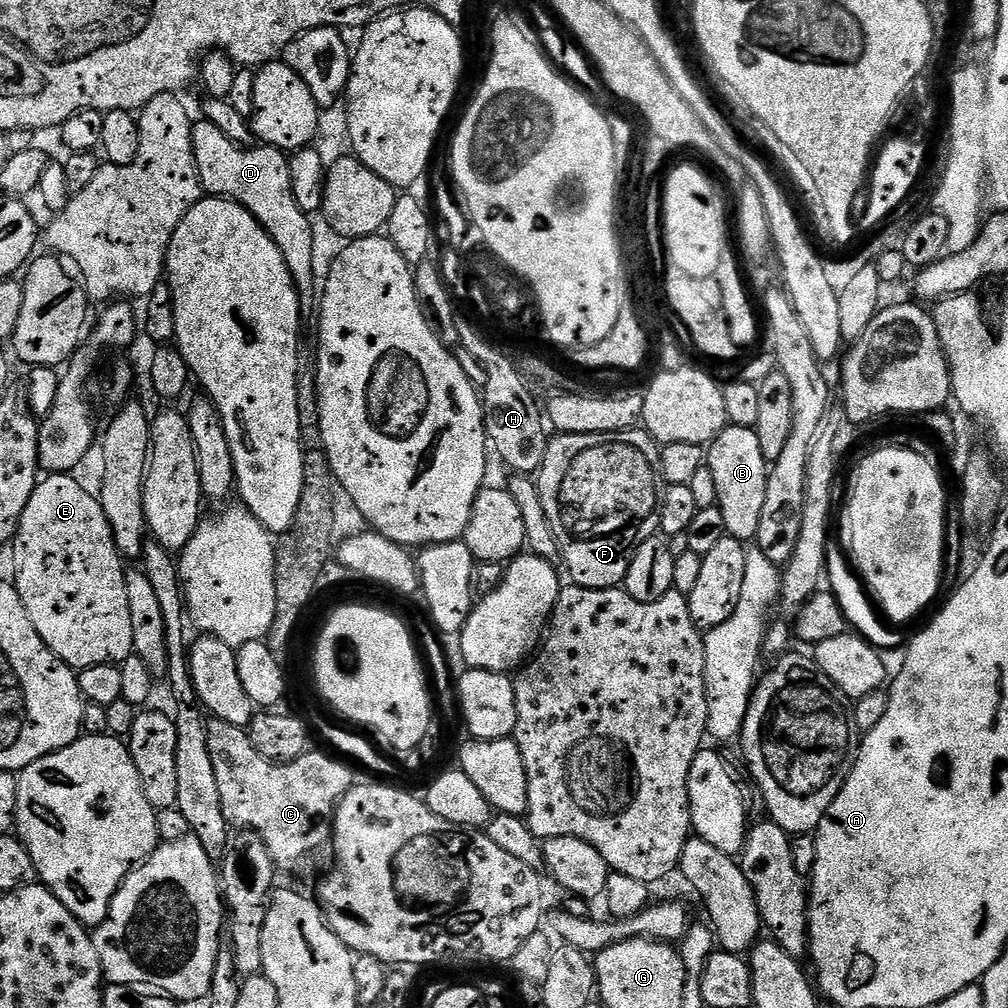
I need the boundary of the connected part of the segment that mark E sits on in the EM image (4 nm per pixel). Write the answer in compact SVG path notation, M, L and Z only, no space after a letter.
M48 474L37 483L34 494L22 514L22 522L16 531L14 541L16 553L12 556L12 564L16 567L14 583L18 594L22 598L22 602L26 606L26 610L30 614L30 622L34 622L34 630L38 630L42 642L46 642L48 649L61 662L69 664L73 670L83 670L90 666L98 666L99 664L119 665L121 662L127 660L129 656L133 655L134 652L134 626L130 620L130 598L128 597L130 580L127 575L124 577L124 567L126 567L126 564L116 548L112 527L102 510L99 499L93 493L91 496L74 477L75 475L72 474Z

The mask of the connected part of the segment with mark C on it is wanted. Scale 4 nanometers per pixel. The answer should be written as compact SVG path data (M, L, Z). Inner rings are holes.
M215 718L207 721L210 756L217 774L218 789L221 794L225 818L233 829L244 828L249 833L261 836L268 843L272 861L281 873L304 876L320 864L320 855L329 851L334 840L334 817L336 805L352 788L352 772L340 760L327 756L324 752L313 750L290 764L278 764L267 760L255 746L252 737L245 729L234 726L225 720Z

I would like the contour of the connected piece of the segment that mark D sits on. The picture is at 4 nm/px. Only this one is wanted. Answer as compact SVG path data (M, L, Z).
M200 122L192 130L192 147L196 150L196 168L200 171L200 183L205 193L211 194L216 198L233 200L238 202L261 224L270 234L272 241L278 246L286 266L290 270L292 280L301 293L307 294L311 290L312 284L317 283L314 274L314 232L313 221L309 213L303 212L294 198L294 186L290 178L289 157L278 148L267 146L245 146L235 144L222 130L218 130L213 124Z

